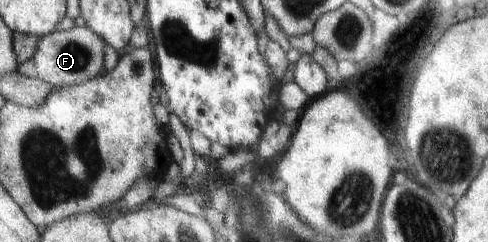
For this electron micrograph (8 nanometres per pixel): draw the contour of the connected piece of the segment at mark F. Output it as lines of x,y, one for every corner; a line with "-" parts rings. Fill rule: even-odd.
87,25
58,30
42,38
37,57
33,61
21,64
20,72
27,77
45,79
57,87
85,85
106,73
105,45
107,44
101,35

